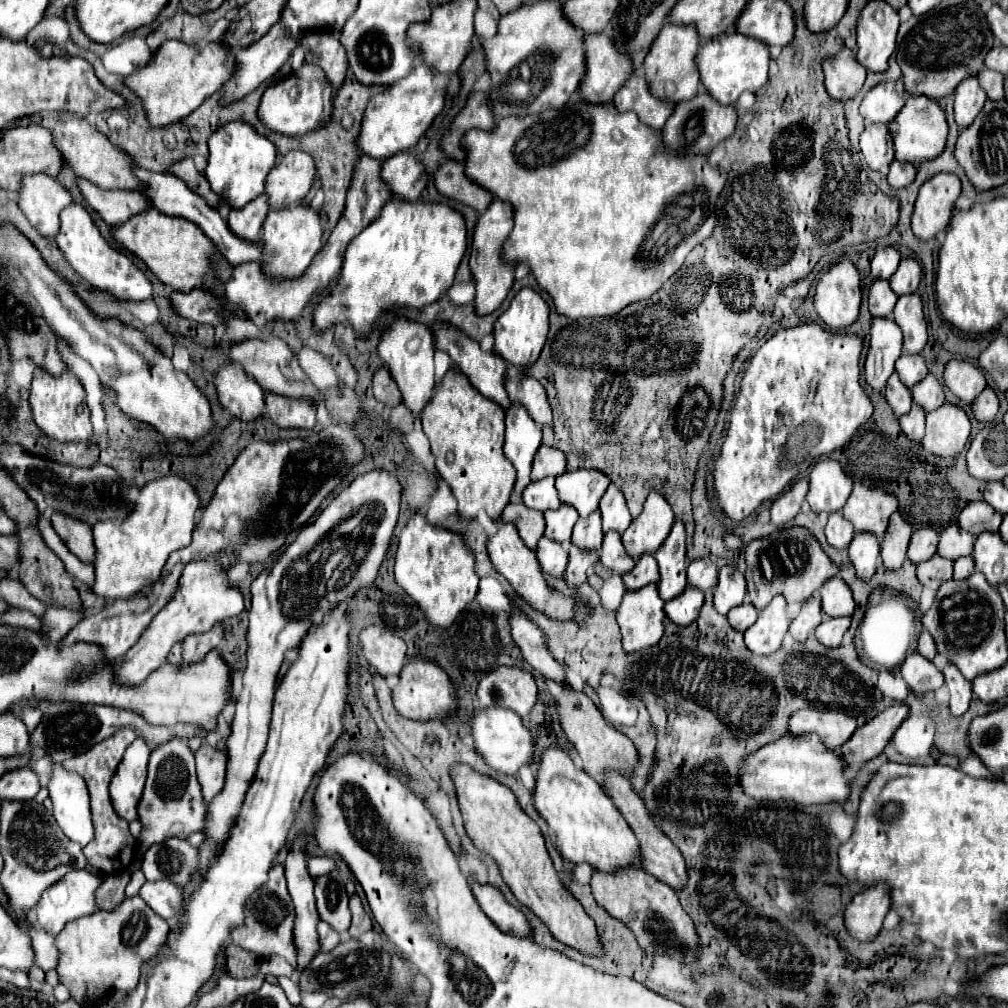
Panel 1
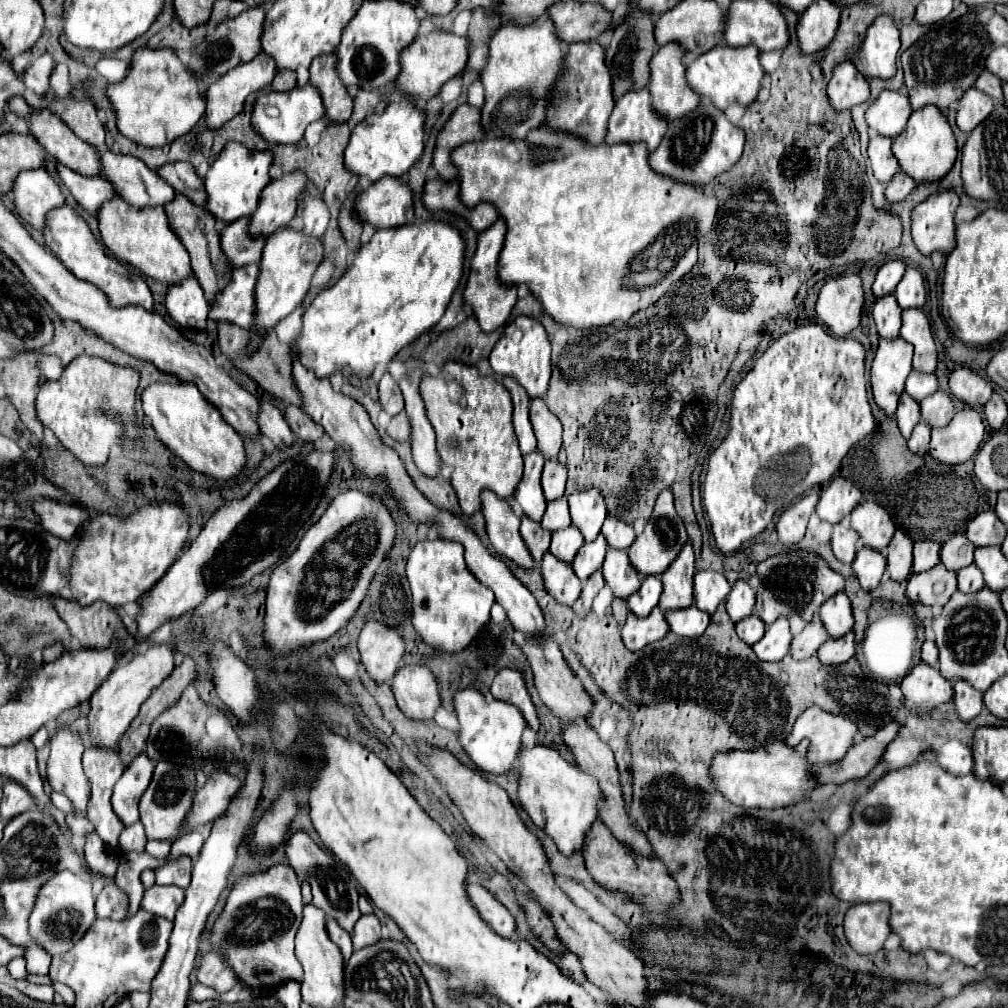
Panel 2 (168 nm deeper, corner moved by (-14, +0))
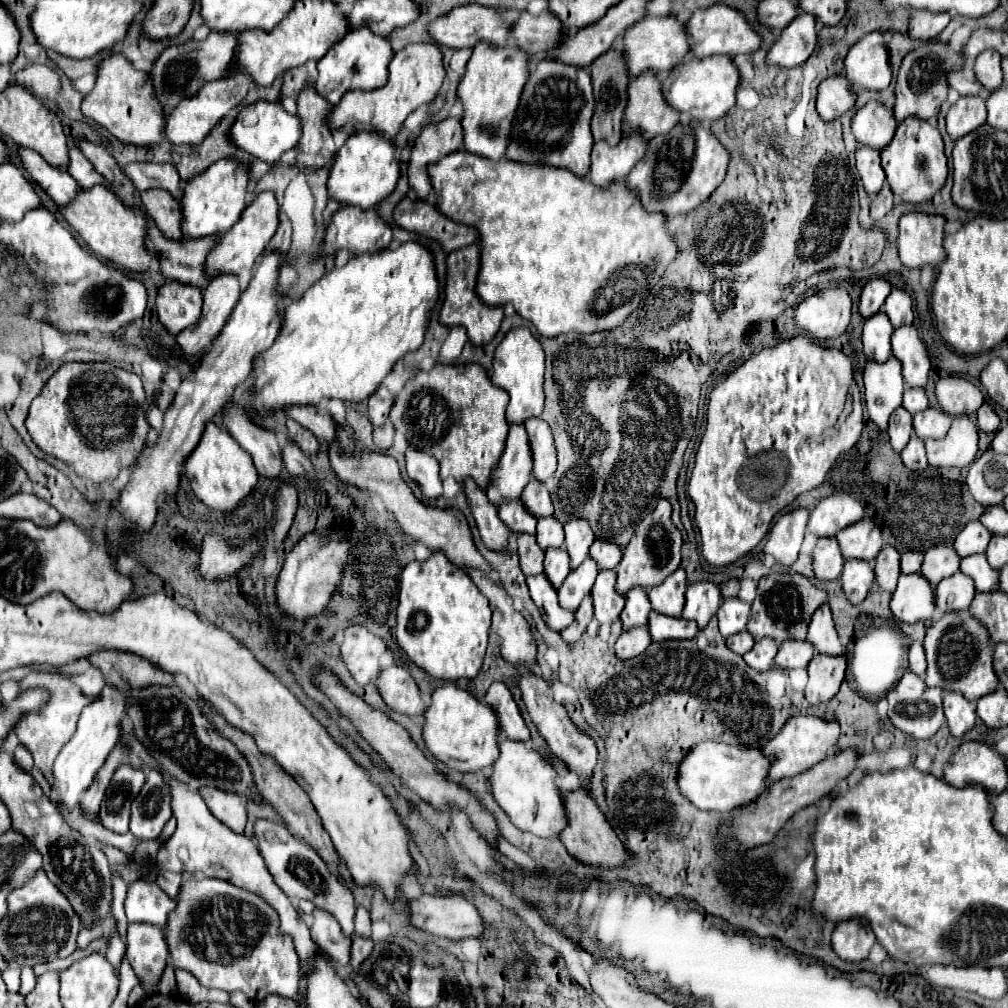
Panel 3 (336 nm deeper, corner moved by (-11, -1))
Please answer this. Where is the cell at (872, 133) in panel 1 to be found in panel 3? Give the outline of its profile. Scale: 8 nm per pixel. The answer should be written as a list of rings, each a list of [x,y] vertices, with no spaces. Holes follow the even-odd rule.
[[[860,146],[856,152],[856,168],[860,172],[862,184],[870,196],[876,196],[880,192],[886,174],[880,164],[880,150],[870,148],[870,146]]]

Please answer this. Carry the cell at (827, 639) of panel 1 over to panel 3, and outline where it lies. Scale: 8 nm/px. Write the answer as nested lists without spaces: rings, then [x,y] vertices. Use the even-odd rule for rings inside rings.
[[[816,654],[808,664],[808,684],[806,684],[806,698],[810,704],[820,704],[830,700],[842,680],[846,670],[846,656],[830,656],[830,654]]]

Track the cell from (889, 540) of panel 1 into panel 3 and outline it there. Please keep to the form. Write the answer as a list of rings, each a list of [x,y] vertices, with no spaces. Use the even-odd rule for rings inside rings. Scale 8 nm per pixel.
[[[884,546],[876,558],[874,572],[876,572],[878,584],[884,590],[894,592],[900,576],[900,552],[894,546]]]

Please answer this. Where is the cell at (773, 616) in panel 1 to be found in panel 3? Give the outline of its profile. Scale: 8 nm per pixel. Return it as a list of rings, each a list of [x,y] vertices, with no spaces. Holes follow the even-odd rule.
[[[760,638],[750,652],[744,654],[744,660],[754,670],[770,670],[774,664],[774,656],[778,652],[778,642],[774,638]]]

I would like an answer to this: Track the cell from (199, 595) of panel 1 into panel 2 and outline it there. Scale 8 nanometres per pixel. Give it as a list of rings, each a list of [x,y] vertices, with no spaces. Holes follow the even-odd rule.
[[[157,645],[139,655],[125,655],[115,665],[115,671],[101,683],[101,687],[91,695],[91,711],[89,711],[89,745],[95,749],[117,747],[121,735],[127,731],[131,721],[137,717],[141,703],[151,695],[159,683],[171,675],[173,671],[173,647]]]

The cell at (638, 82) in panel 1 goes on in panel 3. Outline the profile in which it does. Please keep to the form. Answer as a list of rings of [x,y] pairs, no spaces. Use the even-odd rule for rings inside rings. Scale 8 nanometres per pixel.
[[[634,130],[630,134],[622,134],[616,146],[608,146],[606,140],[598,140],[592,148],[592,166],[590,180],[600,186],[608,186],[610,182],[624,180],[634,164],[644,156],[646,140],[638,136]]]

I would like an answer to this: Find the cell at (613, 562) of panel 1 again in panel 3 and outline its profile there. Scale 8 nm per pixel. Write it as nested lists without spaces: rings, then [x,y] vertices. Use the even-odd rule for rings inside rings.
[[[600,570],[598,578],[592,588],[592,600],[594,600],[594,614],[600,624],[612,624],[618,620],[626,596],[618,594],[616,590],[616,572],[614,570]]]

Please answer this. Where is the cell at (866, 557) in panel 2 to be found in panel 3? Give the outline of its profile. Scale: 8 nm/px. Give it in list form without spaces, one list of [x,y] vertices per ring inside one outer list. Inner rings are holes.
[[[846,560],[842,570],[842,588],[852,604],[860,604],[870,584],[874,582],[874,568],[864,560]]]

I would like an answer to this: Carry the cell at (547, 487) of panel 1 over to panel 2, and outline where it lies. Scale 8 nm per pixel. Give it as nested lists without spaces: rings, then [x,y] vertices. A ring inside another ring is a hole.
[[[561,497],[561,499],[555,499],[555,501],[547,503],[541,527],[551,531],[551,533],[555,533],[555,531],[561,531],[561,529],[565,529],[569,525],[571,525],[571,517],[569,517],[567,499]]]

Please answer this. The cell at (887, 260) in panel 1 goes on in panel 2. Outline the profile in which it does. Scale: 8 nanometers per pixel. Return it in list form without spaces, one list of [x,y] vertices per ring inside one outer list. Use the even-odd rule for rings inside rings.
[[[895,259],[895,261],[887,261],[887,263],[879,269],[879,273],[877,273],[877,277],[875,277],[873,295],[879,299],[879,297],[883,297],[883,295],[893,293],[895,287],[897,287],[897,283],[901,281],[903,273],[905,273],[905,263],[903,263],[903,261],[897,261],[897,259]]]

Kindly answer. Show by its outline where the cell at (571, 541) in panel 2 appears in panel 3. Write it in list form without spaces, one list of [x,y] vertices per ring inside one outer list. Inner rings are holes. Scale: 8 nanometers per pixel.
[[[560,546],[560,548],[548,548],[546,550],[544,572],[546,572],[548,580],[552,580],[554,588],[558,588],[564,582],[564,578],[570,572],[570,556],[568,556],[568,552],[566,552],[564,546]]]

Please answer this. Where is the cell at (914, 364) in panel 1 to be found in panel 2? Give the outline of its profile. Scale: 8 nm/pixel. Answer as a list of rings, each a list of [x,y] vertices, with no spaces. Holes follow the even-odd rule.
[[[911,371],[907,377],[907,389],[905,389],[915,401],[923,401],[927,395],[933,395],[937,391],[937,377],[931,373],[919,373]]]

